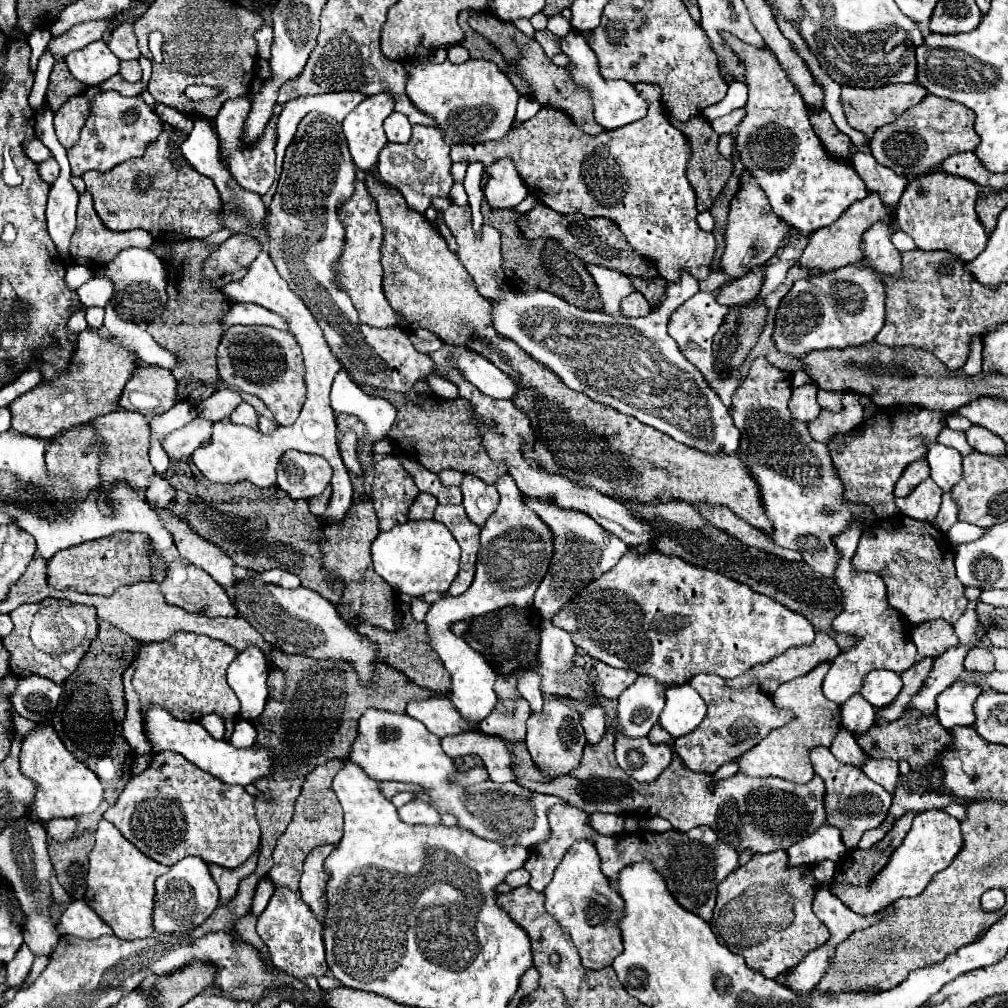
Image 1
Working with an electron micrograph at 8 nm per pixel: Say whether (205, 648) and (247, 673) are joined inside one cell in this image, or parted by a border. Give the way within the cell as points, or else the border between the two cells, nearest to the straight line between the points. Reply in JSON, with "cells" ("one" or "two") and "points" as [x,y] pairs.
{"cells":"two","points":[[240,718],[240,701],[227,682],[227,669],[236,658],[241,657],[241,653]]}

